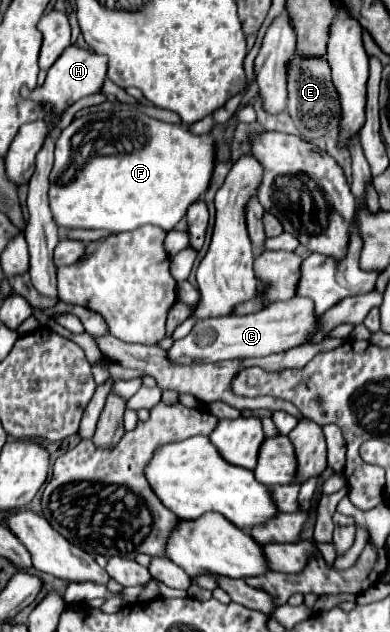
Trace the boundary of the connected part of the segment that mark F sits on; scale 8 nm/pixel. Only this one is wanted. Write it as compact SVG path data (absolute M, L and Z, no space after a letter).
M121 109L121 111L95 111L95 113L85 113L85 115L77 115L57 137L55 143L55 163L49 175L51 187L49 187L49 205L51 205L51 213L53 213L53 221L59 227L67 227L67 229L105 229L111 233L121 233L121 231L133 231L141 225L157 225L165 231L171 231L179 219L185 215L187 207L197 201L209 185L211 179L211 171L213 171L213 137L211 135L193 135L187 131L187 127L183 125L173 125L173 123L165 123L159 119L153 119L149 115L137 113L135 109Z

